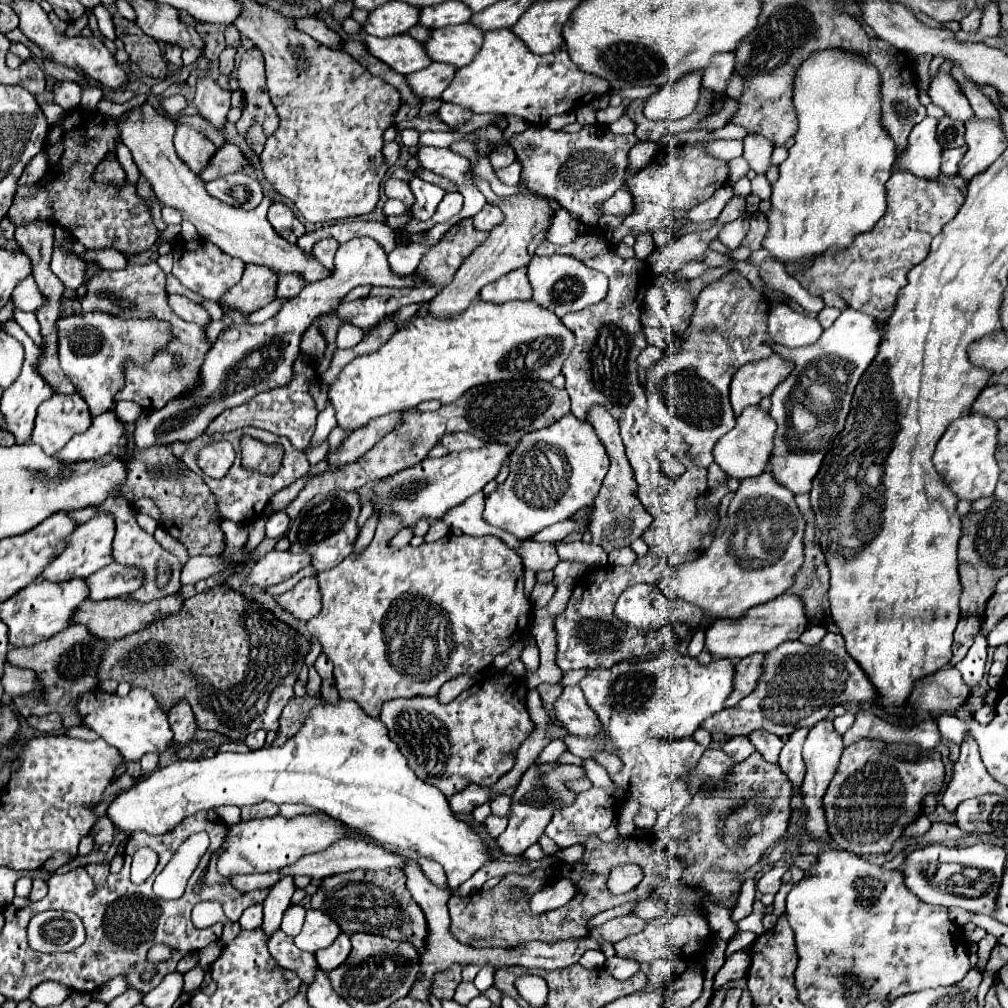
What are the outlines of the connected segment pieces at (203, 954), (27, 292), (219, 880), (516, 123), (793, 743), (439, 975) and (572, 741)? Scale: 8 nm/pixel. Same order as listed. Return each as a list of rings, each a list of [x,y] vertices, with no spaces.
[[[216,940],[216,942],[212,942],[212,944],[208,944],[206,948],[202,948],[198,954],[200,954],[200,966],[204,968],[204,972],[206,972],[206,980],[210,980],[210,966],[212,966],[212,962],[220,956],[220,950],[222,950],[222,942],[220,940]]]
[[[28,276],[28,280],[22,280],[16,286],[16,292],[12,294],[12,300],[14,300],[16,308],[22,310],[22,312],[38,312],[36,308],[42,308],[46,304],[44,294],[36,288],[32,276]]]
[[[215,853],[213,855],[214,856],[212,856],[212,858],[210,860],[208,872],[206,874],[207,884],[208,885],[214,885],[214,884],[223,885],[223,884],[230,882],[229,879],[226,879],[226,878],[220,876],[219,873],[217,872],[216,864],[217,864],[217,859],[218,859],[218,854]]]
[[[508,116],[508,128],[504,130],[504,134],[506,134],[506,136],[504,136],[506,142],[510,140],[512,134],[520,134],[522,130],[526,130],[526,126],[528,126],[526,120],[522,120],[520,116]]]
[[[800,728],[788,736],[784,742],[784,748],[778,756],[780,768],[784,768],[786,776],[792,778],[792,784],[796,784],[796,790],[802,786],[804,780],[804,758],[802,758],[802,746],[804,746],[804,736],[808,734],[808,728]]]
[[[452,964],[448,970],[436,972],[434,980],[432,980],[432,994],[436,998],[452,998],[456,986],[460,984],[462,976],[460,976],[460,964]]]
[[[568,736],[564,742],[566,742],[568,750],[570,750],[572,754],[580,756],[580,758],[590,758],[594,750],[604,750],[602,746],[598,746],[598,744],[594,744],[594,742],[586,742],[586,740],[580,738],[580,736]]]

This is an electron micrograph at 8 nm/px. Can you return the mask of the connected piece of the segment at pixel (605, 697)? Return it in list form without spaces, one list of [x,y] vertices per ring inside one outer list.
[[[674,650],[662,652],[658,658],[644,660],[644,662],[620,662],[612,668],[598,668],[592,670],[582,680],[582,690],[596,714],[600,716],[604,730],[614,738],[618,756],[624,762],[624,768],[620,774],[612,776],[612,780],[624,788],[625,793],[633,794],[646,782],[646,780],[658,780],[658,778],[672,778],[668,772],[668,766],[662,764],[662,752],[658,752],[658,746],[650,746],[650,738],[668,738],[668,740],[680,740],[684,736],[692,736],[696,728],[716,712],[720,712],[726,704],[726,698],[734,692],[734,678],[736,678],[736,664],[732,660],[712,660],[708,666],[702,666],[696,662],[696,658],[682,656]]]

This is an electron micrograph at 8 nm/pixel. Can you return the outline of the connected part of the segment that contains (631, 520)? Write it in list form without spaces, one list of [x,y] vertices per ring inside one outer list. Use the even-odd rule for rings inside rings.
[[[594,408],[588,422],[594,426],[596,434],[606,444],[606,452],[610,458],[610,470],[608,470],[604,484],[600,488],[600,494],[596,498],[596,504],[594,504],[596,512],[592,516],[588,532],[592,534],[592,544],[598,544],[600,548],[604,548],[610,554],[624,546],[630,546],[636,538],[640,538],[644,534],[644,528],[648,528],[652,524],[652,516],[644,510],[642,502],[638,500],[638,484],[636,484],[634,472],[628,464],[624,444],[620,440],[620,430],[616,428],[616,420],[612,420],[612,416],[608,416],[608,412],[604,412],[604,408]]]

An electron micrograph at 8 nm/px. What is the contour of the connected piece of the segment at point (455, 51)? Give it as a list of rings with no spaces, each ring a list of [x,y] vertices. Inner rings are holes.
[[[472,22],[438,28],[428,38],[426,52],[436,62],[448,62],[458,68],[470,64],[484,42],[484,30]]]

